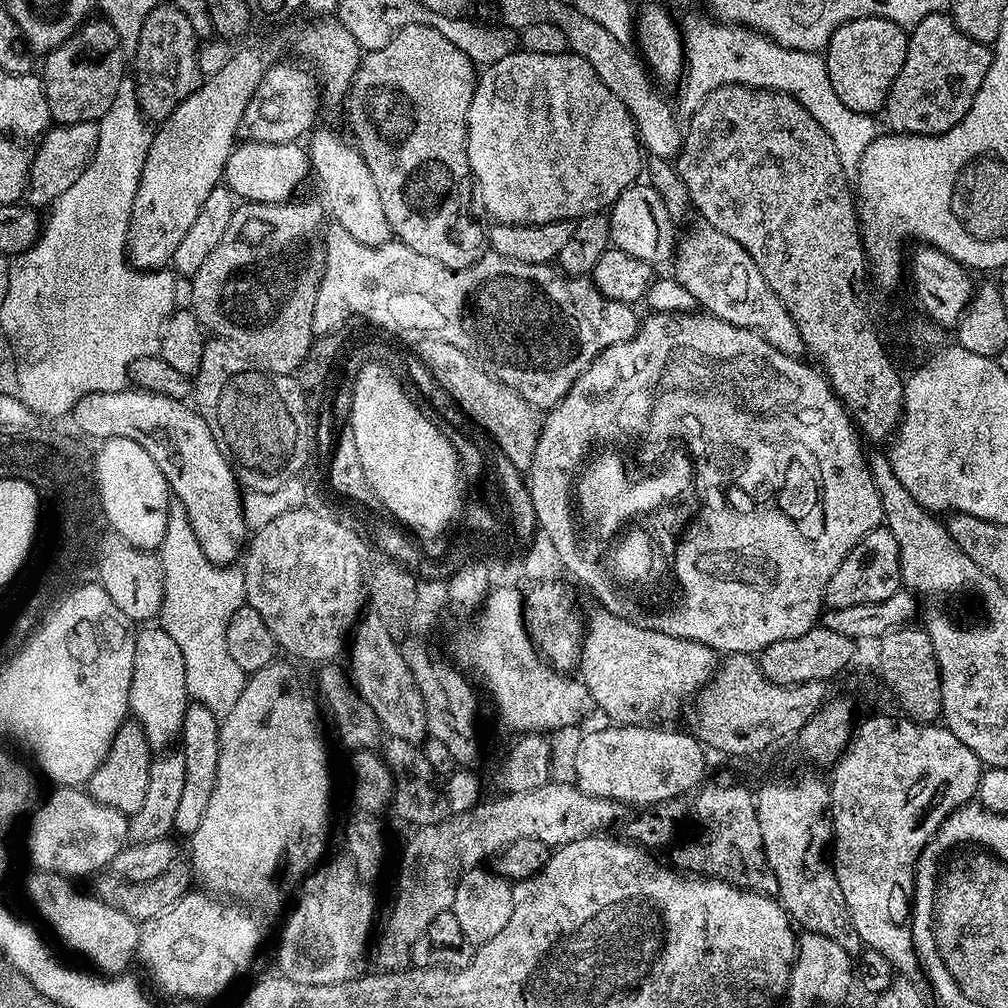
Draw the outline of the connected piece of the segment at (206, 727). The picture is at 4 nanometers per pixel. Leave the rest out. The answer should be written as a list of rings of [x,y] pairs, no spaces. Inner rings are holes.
[[[189,703],[180,727],[178,751],[186,758],[186,778],[182,785],[182,794],[178,801],[178,810],[174,810],[174,829],[184,838],[191,837],[206,814],[210,794],[214,794],[214,782],[218,778],[218,738],[220,737],[220,720],[206,705]]]

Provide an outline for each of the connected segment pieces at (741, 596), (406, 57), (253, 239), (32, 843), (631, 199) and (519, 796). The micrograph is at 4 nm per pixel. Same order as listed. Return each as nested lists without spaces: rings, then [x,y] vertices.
[[[711,314],[696,315],[649,315],[649,320],[645,324],[643,321],[642,327],[637,331],[634,339],[627,340],[622,344],[615,344],[615,346],[606,349],[605,352],[601,352],[596,357],[596,363],[580,377],[579,384],[584,388],[592,388],[592,444],[604,444],[604,440],[620,440],[624,452],[628,452],[628,448],[636,448],[636,444],[640,444],[640,456],[644,456],[644,460],[640,460],[640,464],[652,464],[652,436],[656,436],[656,448],[660,448],[660,456],[700,456],[700,476],[696,476],[696,484],[700,484],[700,496],[704,496],[704,504],[708,504],[708,508],[704,508],[704,516],[700,516],[700,524],[696,524],[696,528],[692,528],[692,532],[688,532],[688,544],[684,544],[684,548],[680,548],[680,581],[684,582],[684,608],[676,608],[676,612],[672,612],[672,616],[660,616],[660,620],[656,620],[656,624],[660,624],[660,630],[661,628],[668,628],[668,634],[670,634],[672,628],[676,628],[676,632],[680,632],[678,638],[690,642],[702,642],[715,650],[717,654],[759,654],[774,642],[798,638],[809,632],[811,628],[817,627],[822,616],[822,609],[826,604],[830,578],[834,578],[834,572],[838,570],[838,566],[842,566],[842,562],[856,549],[856,545],[866,538],[866,534],[870,534],[874,529],[881,527],[884,518],[884,507],[882,506],[880,491],[872,477],[869,457],[867,455],[864,457],[864,448],[860,445],[860,440],[862,441],[861,433],[858,431],[849,409],[842,403],[841,397],[830,387],[829,381],[817,369],[816,373],[810,365],[803,364],[805,362],[803,359],[788,356],[782,350],[775,348],[766,338],[752,331],[751,328],[739,328]]]
[[[424,22],[410,24],[399,29],[386,46],[381,49],[367,53],[361,59],[358,70],[352,79],[352,85],[348,88],[346,103],[348,103],[348,124],[352,127],[352,132],[356,135],[354,147],[360,153],[360,157],[370,170],[370,178],[374,178],[374,186],[378,186],[378,198],[382,201],[382,211],[386,214],[386,222],[390,224],[393,237],[399,243],[410,246],[414,254],[422,254],[422,258],[434,258],[442,266],[457,272],[463,268],[468,268],[472,264],[477,264],[480,257],[486,252],[486,232],[482,227],[476,225],[476,220],[472,217],[472,204],[474,208],[474,181],[472,171],[468,165],[468,155],[466,154],[465,136],[468,133],[468,111],[470,102],[474,98],[474,90],[478,79],[478,68],[466,54],[449,40],[442,31],[438,32],[434,28],[425,25]]]
[[[312,200],[306,201],[305,204],[296,203],[250,204],[244,202],[239,206],[233,207],[230,226],[226,226],[226,234],[222,234],[222,242],[218,242],[218,246],[214,246],[214,250],[210,253],[210,258],[206,258],[206,263],[203,264],[202,270],[198,270],[198,274],[191,277],[190,280],[190,284],[192,284],[190,311],[196,315],[205,333],[247,350],[252,356],[259,357],[259,360],[268,364],[269,367],[280,369],[280,372],[295,368],[296,364],[299,364],[301,356],[304,356],[305,348],[308,347],[313,296],[316,293],[316,283],[320,279],[320,269],[324,266],[324,237],[322,233],[326,228],[326,223],[324,224],[324,216],[326,220],[325,205],[320,202],[315,204]]]
[[[60,786],[52,791],[56,792],[50,793],[44,805],[31,813],[32,821],[28,824],[28,860],[31,867],[69,878],[91,877],[107,869],[114,854],[121,852],[129,843],[129,817],[114,810],[114,806],[102,806],[102,802],[94,799],[83,787]]]
[[[637,182],[627,188],[610,209],[612,244],[634,258],[659,266],[663,260],[671,261],[678,251],[676,217],[663,200],[662,194],[648,182]]]
[[[547,782],[534,792],[513,791],[511,794],[502,795],[504,797],[493,804],[477,803],[473,811],[463,816],[451,816],[441,824],[417,827],[413,831],[416,833],[409,838],[408,845],[404,848],[404,857],[400,860],[400,881],[396,884],[396,901],[392,904],[392,913],[384,924],[384,933],[381,934],[380,941],[378,936],[374,944],[375,967],[386,972],[398,972],[413,963],[414,949],[425,939],[430,922],[434,922],[438,914],[451,909],[458,882],[465,872],[473,871],[479,865],[476,864],[479,860],[484,860],[487,856],[495,857],[522,838],[531,838],[549,846],[563,846],[572,844],[575,840],[595,836],[601,830],[608,830],[604,828],[619,822],[620,815],[626,811],[621,801],[592,796],[575,783],[572,784]]]

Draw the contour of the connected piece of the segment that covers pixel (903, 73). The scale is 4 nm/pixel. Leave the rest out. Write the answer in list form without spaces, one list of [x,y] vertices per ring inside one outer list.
[[[935,12],[918,22],[908,37],[906,62],[902,62],[902,70],[898,70],[898,78],[894,78],[894,86],[890,86],[888,91],[886,113],[888,112],[888,120],[892,123],[891,131],[910,136],[940,136],[946,130],[958,126],[958,122],[966,118],[990,70],[992,53],[993,49],[989,45],[962,34],[951,15],[944,12]]]

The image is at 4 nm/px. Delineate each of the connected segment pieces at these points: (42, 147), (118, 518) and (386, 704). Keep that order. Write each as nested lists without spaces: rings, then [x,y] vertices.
[[[74,122],[49,127],[33,151],[32,164],[28,168],[28,183],[22,197],[23,203],[40,210],[51,206],[59,196],[66,194],[78,174],[82,174],[82,170],[86,170],[86,166],[92,161],[98,144],[99,129],[99,123],[96,122]]]
[[[110,437],[99,445],[96,452],[96,492],[100,495],[100,508],[108,519],[113,533],[121,536],[130,546],[143,552],[155,553],[160,547],[162,538],[166,538],[166,522],[168,521],[168,505],[170,491],[162,470],[158,468],[150,454],[136,442],[128,438]]]
[[[369,611],[357,623],[350,640],[350,652],[352,648],[350,679],[355,684],[360,697],[380,719],[385,733],[403,740],[420,742],[425,739],[428,730],[424,699],[408,665],[408,656],[400,653],[392,632],[390,625],[374,611]]]

